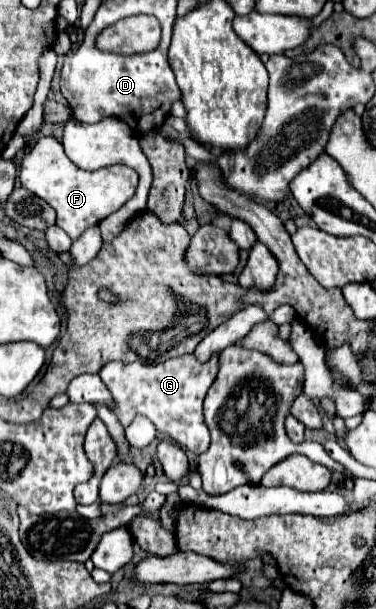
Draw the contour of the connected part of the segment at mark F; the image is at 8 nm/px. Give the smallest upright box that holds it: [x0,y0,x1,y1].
[20,137,138,239]

